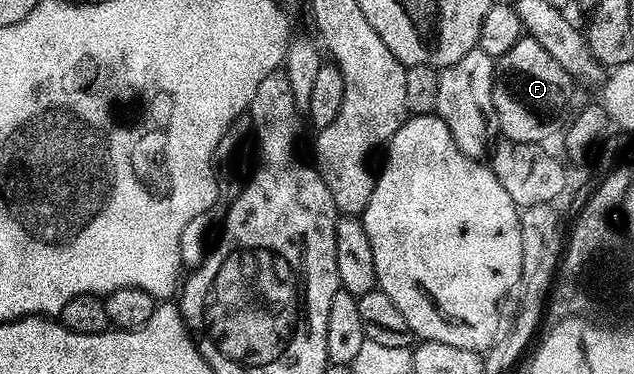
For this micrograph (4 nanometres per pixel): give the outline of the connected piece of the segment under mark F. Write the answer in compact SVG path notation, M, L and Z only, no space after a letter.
M525 35L518 42L514 42L514 46L510 46L510 50L506 50L504 56L496 60L496 78L492 81L492 101L496 107L499 131L507 139L518 142L527 144L548 142L556 131L560 132L565 127L569 119L568 107L572 104L572 87L574 87L572 76L566 74L566 70L562 70L562 66L558 66L554 58L550 58L550 53L545 48L538 46L534 37Z

